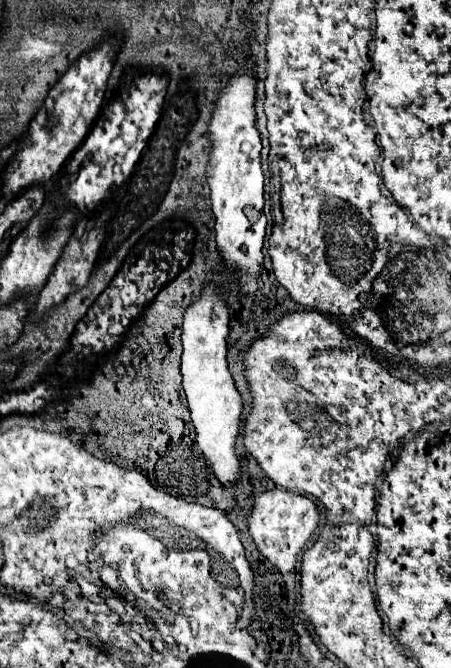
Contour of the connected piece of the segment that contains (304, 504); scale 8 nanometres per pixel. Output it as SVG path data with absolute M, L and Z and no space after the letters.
M281 489L251 493L249 497L253 499L251 517L249 517L249 533L257 549L261 551L261 555L281 571L288 604L294 605L297 553L303 549L311 533L317 529L317 523L319 523L317 507L311 499L291 493L291 491L281 491Z

